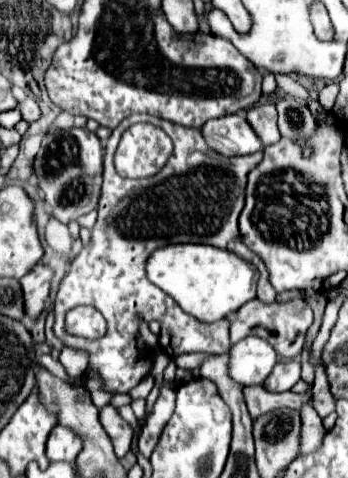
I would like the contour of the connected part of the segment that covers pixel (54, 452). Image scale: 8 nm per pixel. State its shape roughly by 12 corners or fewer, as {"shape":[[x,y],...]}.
{"shape":[[57,425],[47,439],[49,461],[75,461],[83,441]]}

